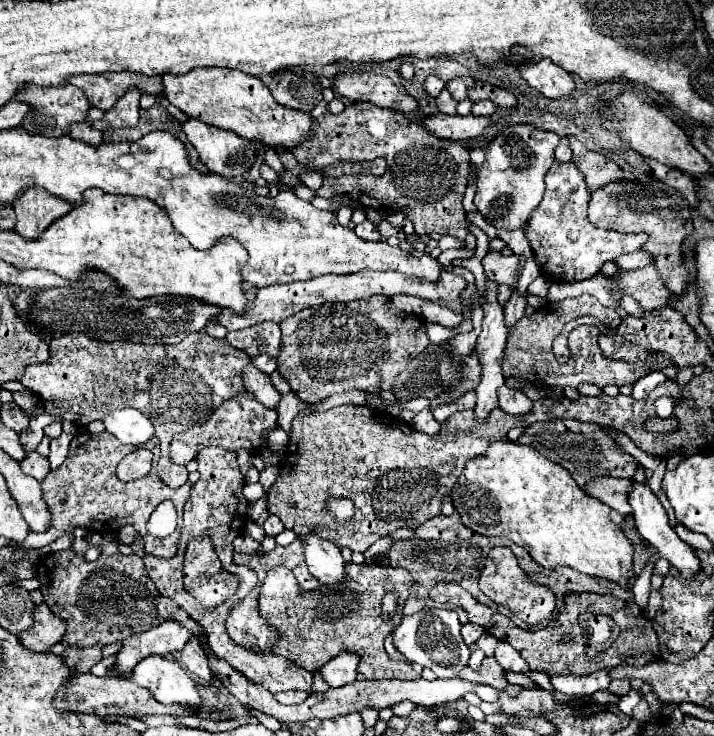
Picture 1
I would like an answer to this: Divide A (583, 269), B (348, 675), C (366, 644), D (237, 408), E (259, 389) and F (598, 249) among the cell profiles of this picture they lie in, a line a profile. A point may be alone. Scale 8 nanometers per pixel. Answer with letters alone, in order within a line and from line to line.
A F
B
C
D
E

